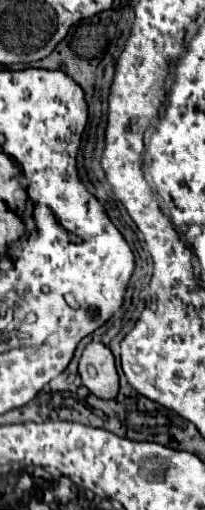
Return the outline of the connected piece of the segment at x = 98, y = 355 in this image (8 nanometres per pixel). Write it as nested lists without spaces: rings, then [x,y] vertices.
[[[90,341],[80,357],[78,373],[82,377],[82,383],[96,397],[114,399],[118,395],[118,373],[114,365],[114,355],[106,345]]]

